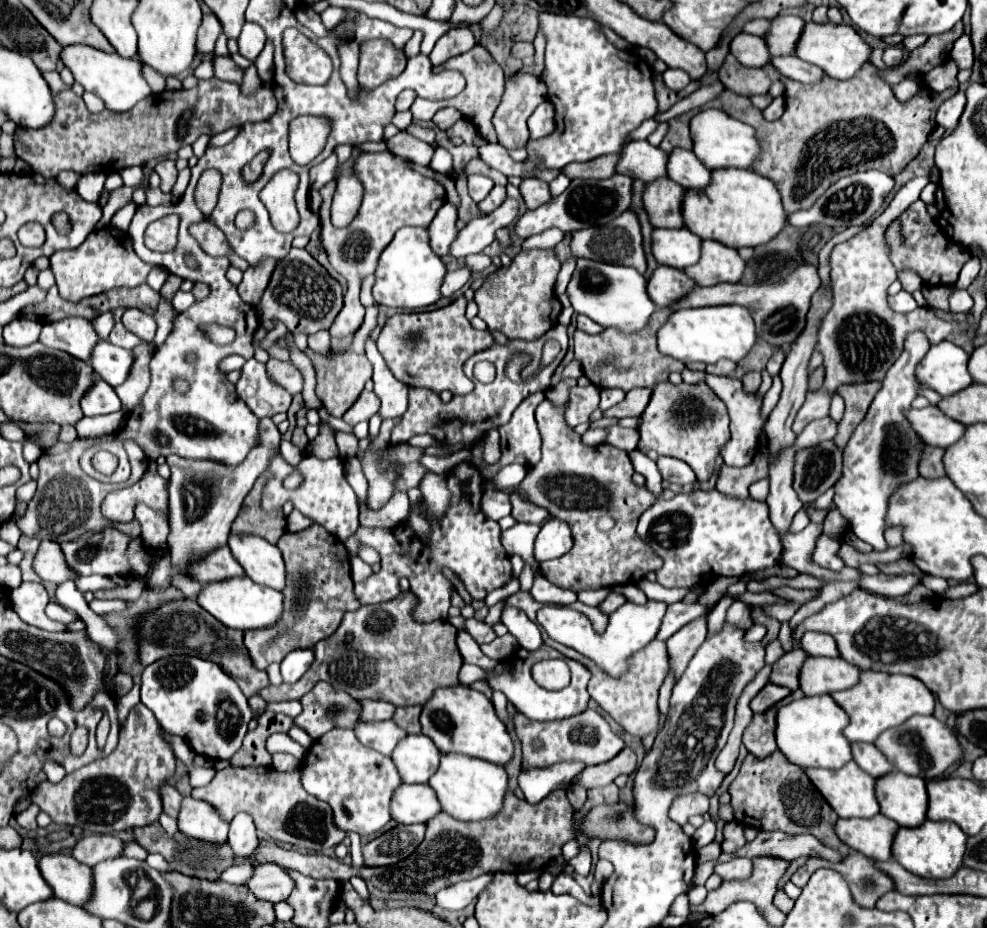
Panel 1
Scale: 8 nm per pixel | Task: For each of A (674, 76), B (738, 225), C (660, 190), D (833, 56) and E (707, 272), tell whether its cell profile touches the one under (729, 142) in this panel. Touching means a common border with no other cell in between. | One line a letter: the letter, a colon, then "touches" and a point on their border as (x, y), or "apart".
A: apart
B: touches (732, 167)
C: apart
D: apart
E: apart

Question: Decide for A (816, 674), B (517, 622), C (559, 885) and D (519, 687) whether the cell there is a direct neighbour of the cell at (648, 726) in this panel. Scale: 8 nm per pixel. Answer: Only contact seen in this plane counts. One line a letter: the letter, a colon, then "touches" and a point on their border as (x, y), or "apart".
A: apart
B: touches (529, 619)
C: apart
D: touches (575, 661)

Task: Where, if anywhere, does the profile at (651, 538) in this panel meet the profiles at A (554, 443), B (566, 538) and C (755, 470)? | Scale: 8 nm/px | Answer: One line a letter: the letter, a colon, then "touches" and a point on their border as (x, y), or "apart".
A: touches (644, 541)
B: apart
C: touches (730, 496)

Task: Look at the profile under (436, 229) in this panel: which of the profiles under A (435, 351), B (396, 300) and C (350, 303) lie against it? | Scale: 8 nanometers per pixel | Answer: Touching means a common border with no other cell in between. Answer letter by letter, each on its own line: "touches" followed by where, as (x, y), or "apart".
A: apart
B: touches (431, 244)
C: touches (436, 211)

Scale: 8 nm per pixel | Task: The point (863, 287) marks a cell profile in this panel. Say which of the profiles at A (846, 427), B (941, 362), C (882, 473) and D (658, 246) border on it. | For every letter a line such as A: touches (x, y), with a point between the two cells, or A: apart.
A: touches (858, 383)
B: touches (939, 342)
C: touches (903, 349)
D: apart

